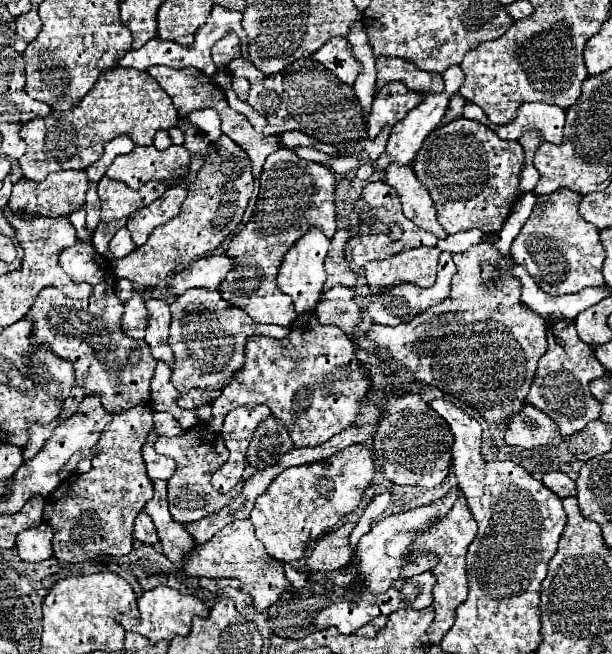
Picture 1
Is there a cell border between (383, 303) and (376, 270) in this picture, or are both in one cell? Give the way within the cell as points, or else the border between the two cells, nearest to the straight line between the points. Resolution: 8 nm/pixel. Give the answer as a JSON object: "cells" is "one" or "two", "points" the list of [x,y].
{"cells":"two","points":[[371,294],[379,294],[387,289],[391,289],[391,287],[405,283],[412,283],[422,288],[433,286],[436,281],[437,266],[442,252]]}

